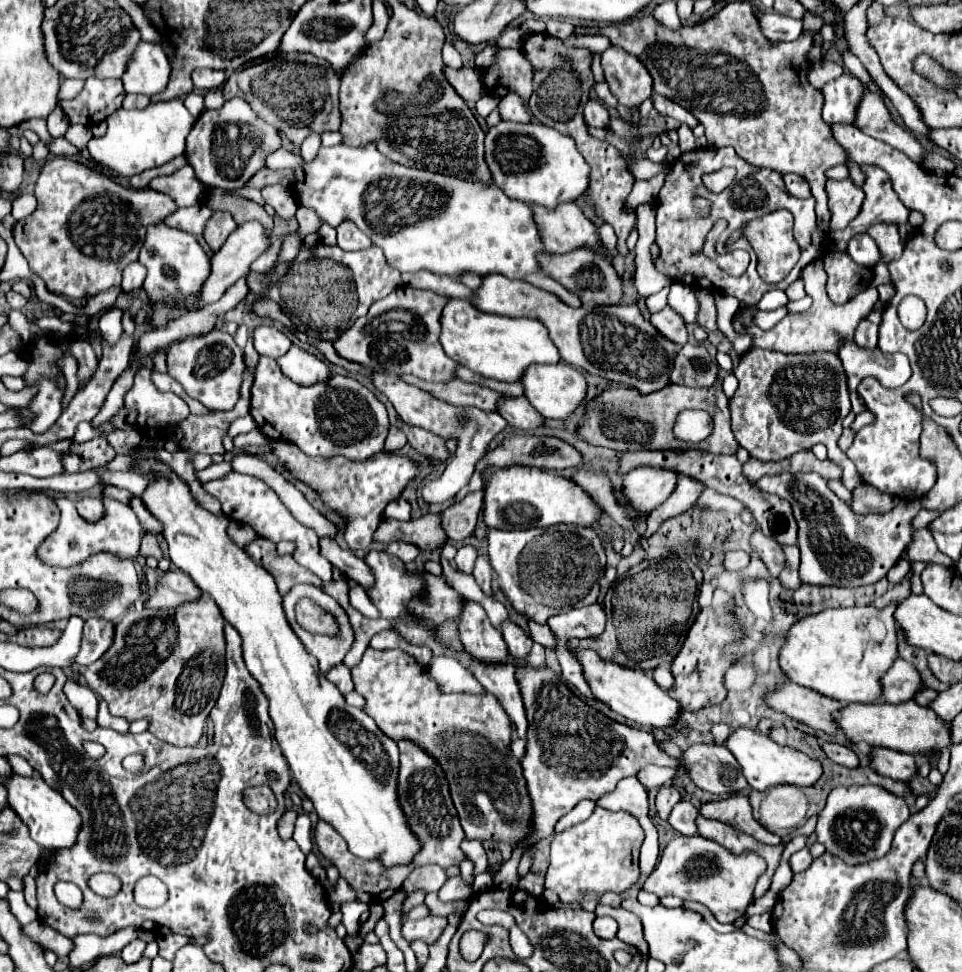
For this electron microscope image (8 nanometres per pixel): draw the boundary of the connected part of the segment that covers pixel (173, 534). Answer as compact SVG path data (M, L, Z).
M143 455L135 465L137 473L155 471L161 475L159 483L151 483L141 495L147 509L163 523L163 539L169 547L171 563L187 573L195 585L209 593L217 603L223 617L239 631L243 639L243 659L249 673L259 681L263 693L269 699L269 715L275 723L275 739L293 771L297 785L303 795L309 797L315 805L315 811L321 821L327 821L335 827L335 831L347 841L349 851L363 859L377 859L385 869L395 865L407 865L421 851L421 841L409 829L407 817L401 809L397 795L397 775L399 775L399 749L393 739L379 731L377 723L357 707L347 705L345 697L339 689L327 681L319 672L317 659L309 655L303 643L297 639L293 629L289 627L281 595L275 587L275 579L271 579L269 571L263 571L257 563L249 559L245 551L241 551L225 533L227 517L217 517L195 503L189 493L187 483L179 479L167 465L159 463L153 455Z

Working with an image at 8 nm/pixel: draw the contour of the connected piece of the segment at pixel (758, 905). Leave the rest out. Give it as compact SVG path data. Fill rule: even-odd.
M767 891L767 895L763 895L761 899L755 899L751 903L751 907L747 907L745 911L745 917L751 917L751 915L761 915L761 913L767 913L777 901L777 895L773 891Z

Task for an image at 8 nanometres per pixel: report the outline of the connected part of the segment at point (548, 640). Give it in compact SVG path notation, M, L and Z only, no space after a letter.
M529 621L529 627L531 627L531 637L535 643L543 645L543 647L553 647L555 649L555 635L553 631L547 627L547 623L535 623L535 621Z

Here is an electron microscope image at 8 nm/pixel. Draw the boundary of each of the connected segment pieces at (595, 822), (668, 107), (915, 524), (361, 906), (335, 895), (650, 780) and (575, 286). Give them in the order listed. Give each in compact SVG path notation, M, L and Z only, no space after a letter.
M597 807L595 813L555 837L551 843L551 865L545 875L545 889L559 895L563 903L577 901L585 911L595 911L597 899L581 899L581 893L621 893L637 883L639 871L639 849L643 843L643 829L627 811L609 811Z
M653 93L653 95L651 95L651 101L653 101L653 107L655 107L661 115L673 117L673 119L677 119L679 123L689 125L691 129L693 129L693 127L697 127L697 123L699 123L699 121L697 121L689 111L685 111L681 105L677 105L675 101L671 101L671 99L663 97L663 95L657 95L657 93Z
M921 509L917 515L915 515L915 519L911 521L911 527L913 529L919 529L919 527L927 527L927 523L931 523L931 521L935 521L937 519L937 515L939 515L939 511L927 511L927 509Z
M343 903L341 913L343 913L343 925L347 927L349 937L357 937L359 933L359 917L365 913L369 907L365 903Z
M342 877L338 878L334 887L332 887L329 880L326 879L324 882L324 887L329 892L330 902L341 904L343 902L351 902L356 900L355 891Z
M645 767L639 771L637 779L643 783L645 789L653 789L653 787L661 787L665 783L669 783L673 777L675 777L677 769L671 769L671 767Z
M585 249L571 251L569 255L543 255L539 263L551 279L559 281L567 291L577 293L583 303L593 301L597 305L619 305L623 299L623 277L617 275L615 267L607 259L601 259Z

